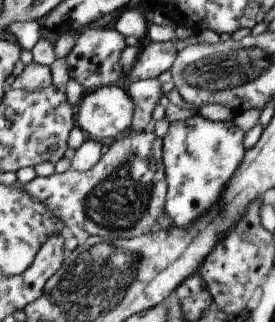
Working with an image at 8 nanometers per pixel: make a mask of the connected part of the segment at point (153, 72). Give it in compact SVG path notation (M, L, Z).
M171 41L148 43L137 55L136 63L128 73L128 84L147 78L157 78L161 73L169 71L176 55L177 51Z

